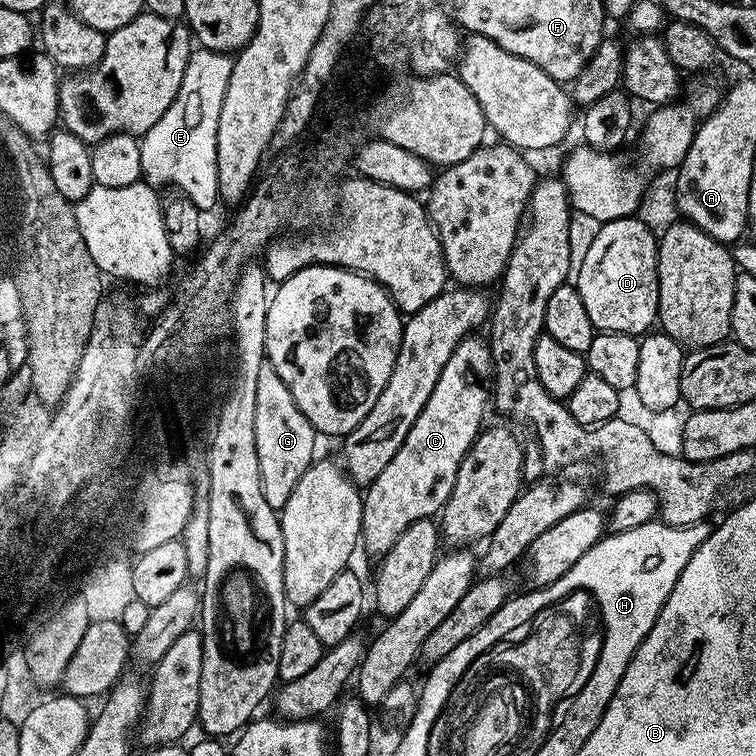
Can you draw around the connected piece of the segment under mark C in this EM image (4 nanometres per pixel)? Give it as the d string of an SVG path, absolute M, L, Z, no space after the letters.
M476 334L461 340L454 354L450 354L450 362L442 366L434 394L426 398L426 406L422 406L422 414L418 414L410 434L398 446L398 454L386 462L386 470L363 493L360 539L362 548L373 558L388 552L402 530L414 522L435 517L450 498L458 466L482 431L480 419L484 416L484 403L490 400L493 379L491 347Z

